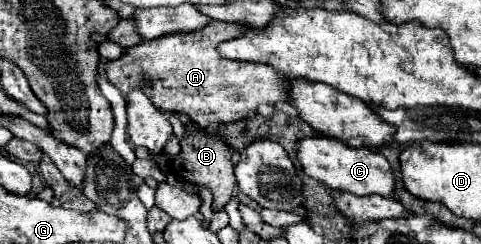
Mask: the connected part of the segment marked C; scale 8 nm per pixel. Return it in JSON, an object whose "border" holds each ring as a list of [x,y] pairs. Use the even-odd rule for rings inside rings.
{"border":[[[308,137],[300,141],[298,161],[304,173],[316,181],[322,181],[334,191],[346,191],[352,195],[382,195],[394,197],[396,191],[396,175],[388,163],[388,159],[370,149],[352,149],[338,139],[330,137]]]}

